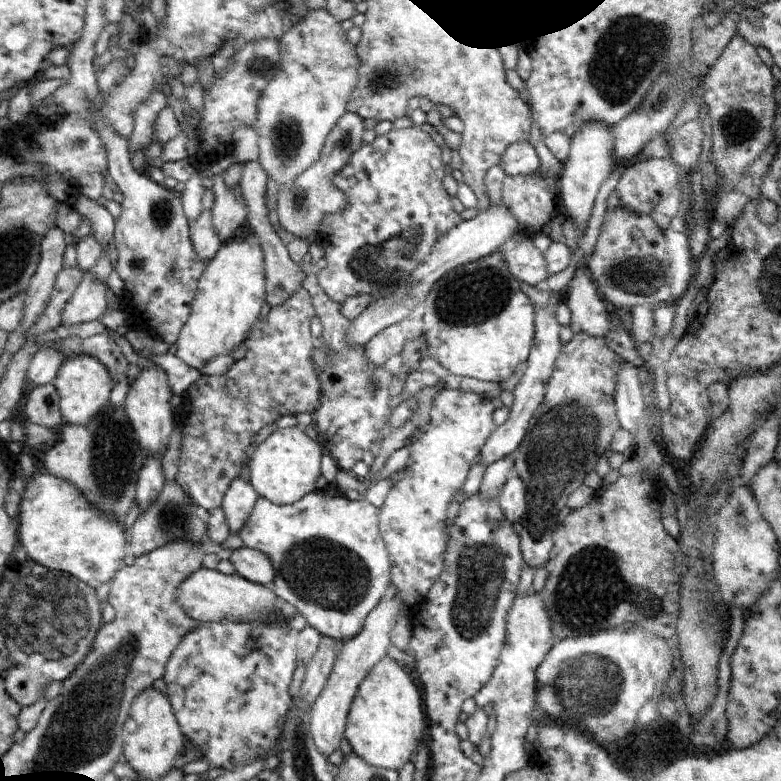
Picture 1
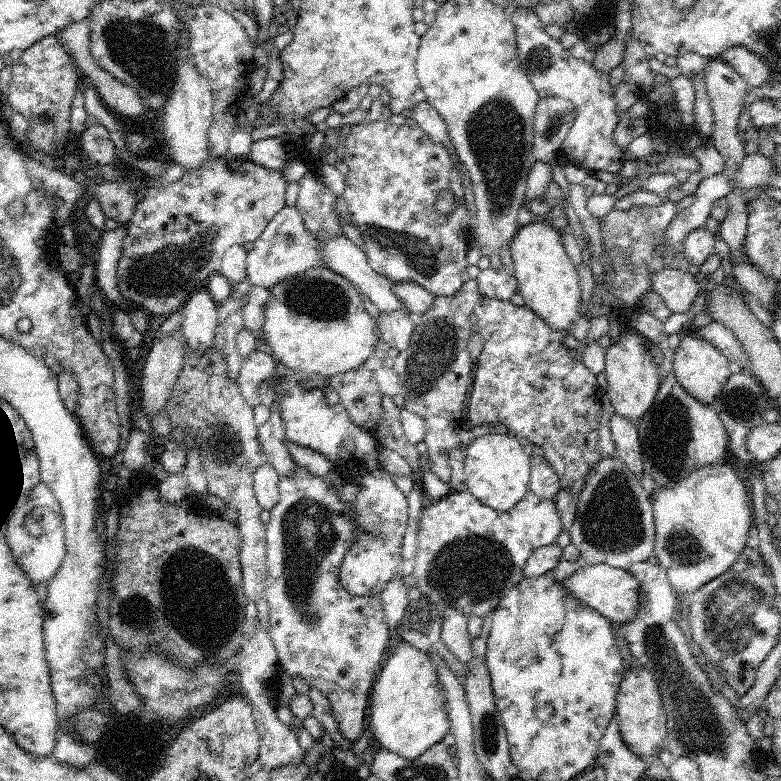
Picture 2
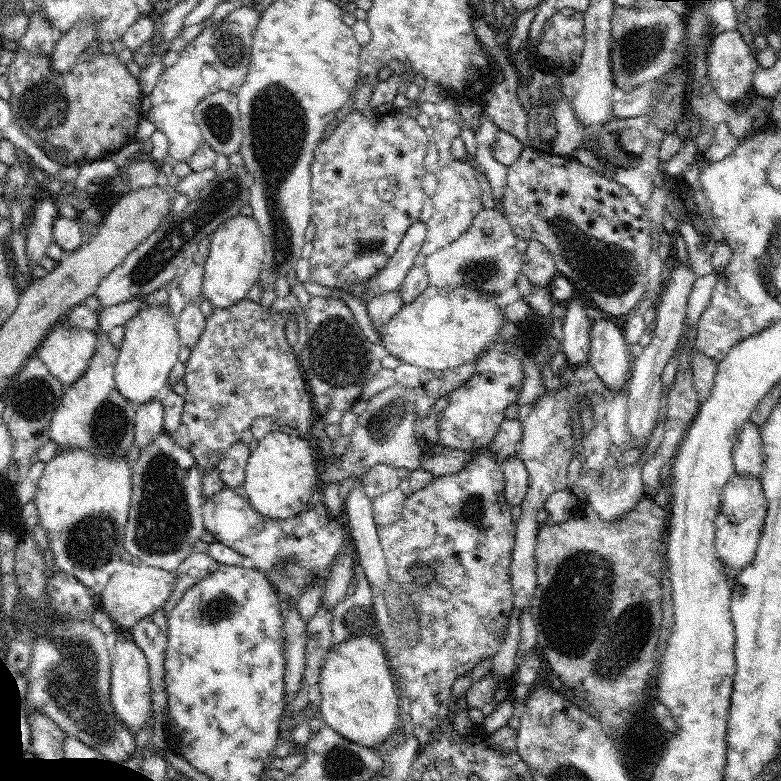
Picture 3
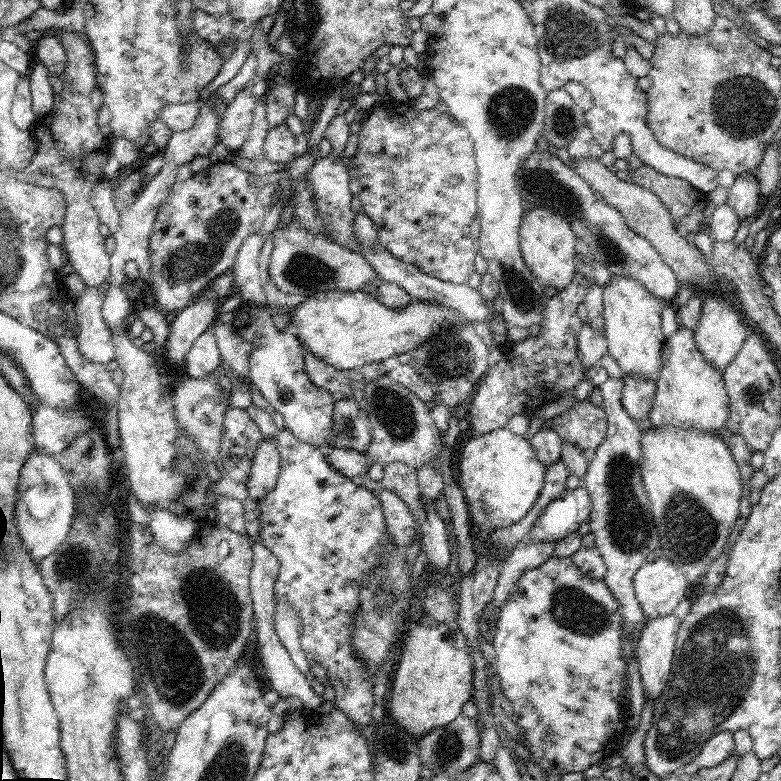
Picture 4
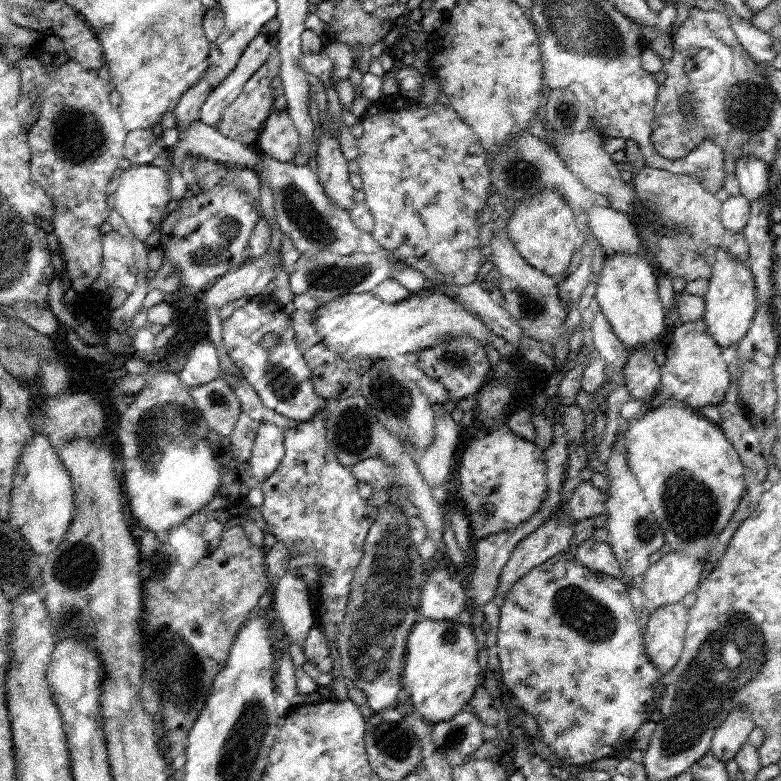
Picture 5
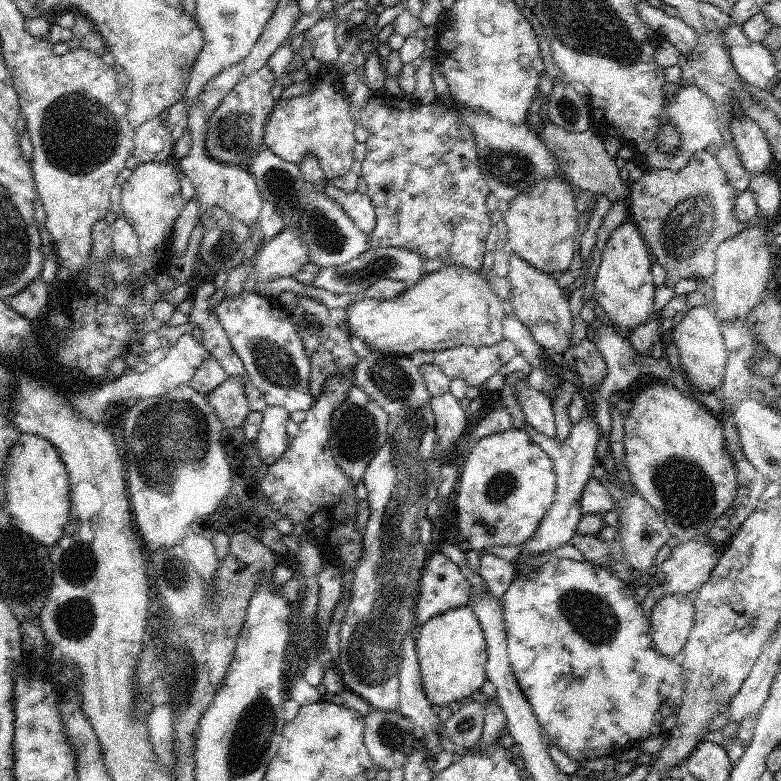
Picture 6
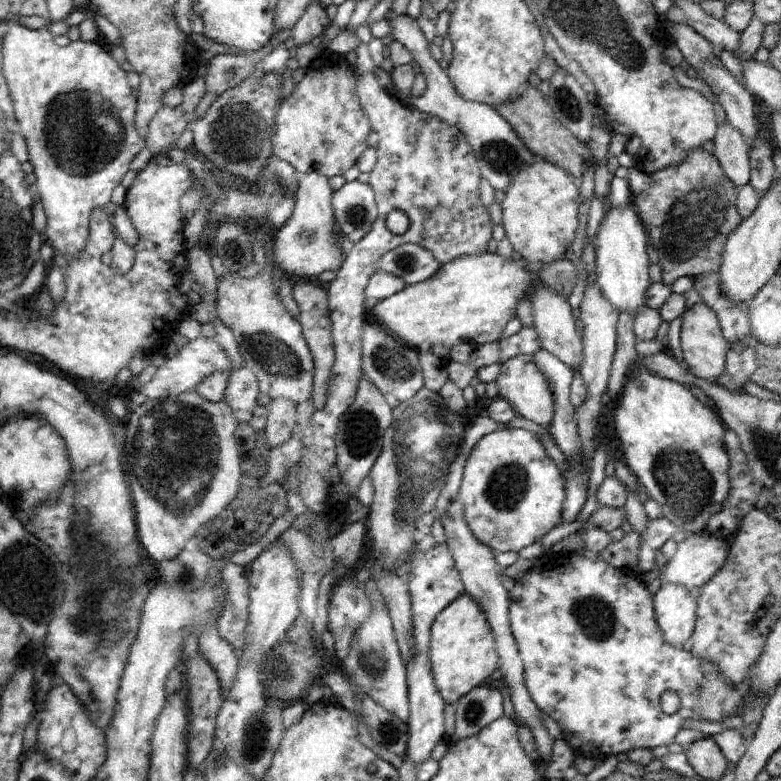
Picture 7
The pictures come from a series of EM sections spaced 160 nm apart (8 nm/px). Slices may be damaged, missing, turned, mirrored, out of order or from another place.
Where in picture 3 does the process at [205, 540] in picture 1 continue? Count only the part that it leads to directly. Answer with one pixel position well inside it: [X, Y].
[164, 522]

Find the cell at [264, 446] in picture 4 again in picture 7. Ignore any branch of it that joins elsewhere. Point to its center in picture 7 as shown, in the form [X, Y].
[280, 424]

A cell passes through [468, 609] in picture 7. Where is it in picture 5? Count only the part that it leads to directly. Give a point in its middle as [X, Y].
[442, 674]

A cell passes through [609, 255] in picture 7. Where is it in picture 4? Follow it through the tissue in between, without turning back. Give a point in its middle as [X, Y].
[633, 334]

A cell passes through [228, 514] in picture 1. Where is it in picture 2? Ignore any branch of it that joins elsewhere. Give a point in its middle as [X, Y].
[545, 482]

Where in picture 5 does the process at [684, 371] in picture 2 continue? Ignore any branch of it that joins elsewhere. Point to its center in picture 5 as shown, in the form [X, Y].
[730, 301]

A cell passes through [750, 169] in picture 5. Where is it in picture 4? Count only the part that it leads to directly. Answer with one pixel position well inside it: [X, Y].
[744, 196]

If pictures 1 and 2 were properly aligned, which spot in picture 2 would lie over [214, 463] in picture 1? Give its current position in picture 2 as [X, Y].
[566, 463]

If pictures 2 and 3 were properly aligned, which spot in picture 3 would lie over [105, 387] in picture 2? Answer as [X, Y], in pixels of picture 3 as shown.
[675, 387]

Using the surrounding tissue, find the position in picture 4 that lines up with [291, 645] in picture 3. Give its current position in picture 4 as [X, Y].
[489, 645]

